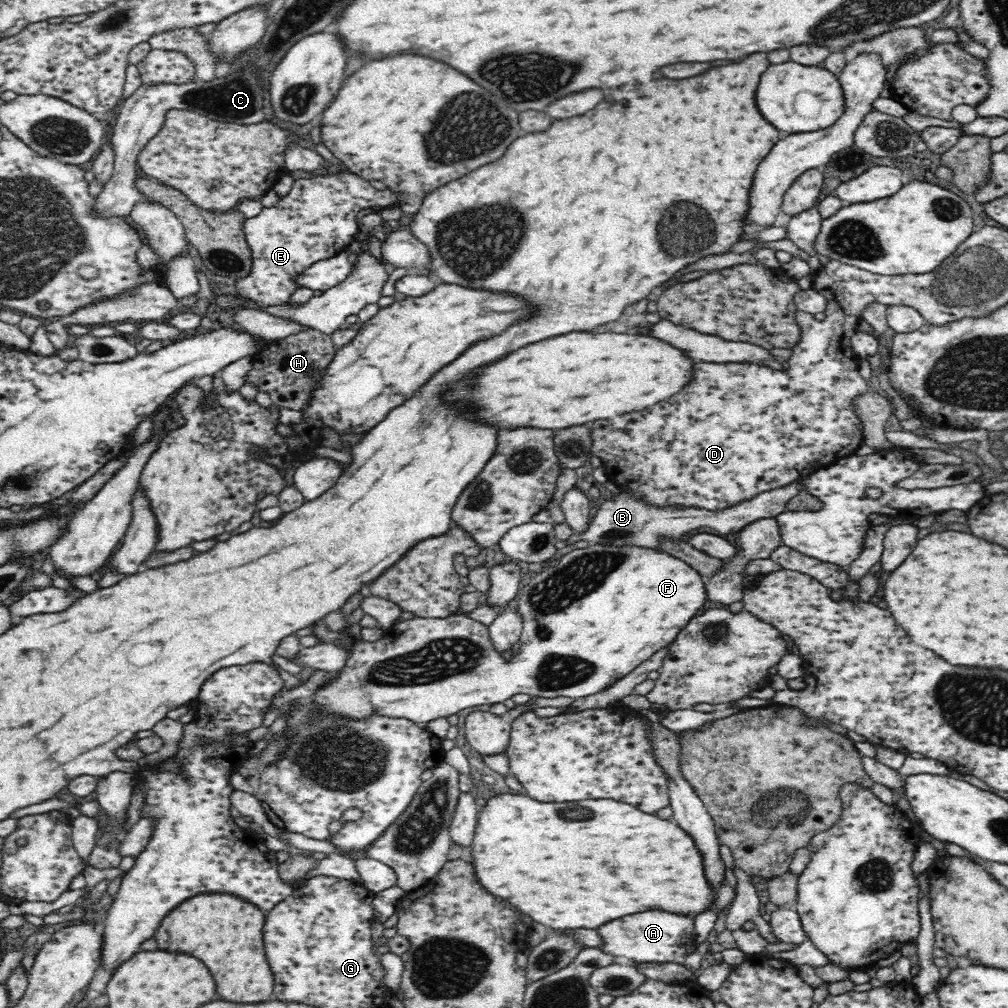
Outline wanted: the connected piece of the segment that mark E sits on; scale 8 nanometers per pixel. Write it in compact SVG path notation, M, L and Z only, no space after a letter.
M349 171L331 175L318 175L294 179L292 190L283 196L275 206L265 208L256 217L247 218L243 231L251 252L251 272L248 276L236 280L239 297L262 306L286 304L298 290L298 276L302 276L314 263L326 260L346 250L355 240L359 231L358 214L368 208L389 208L398 204L399 197L394 191L386 188L378 190L370 182L359 178Z

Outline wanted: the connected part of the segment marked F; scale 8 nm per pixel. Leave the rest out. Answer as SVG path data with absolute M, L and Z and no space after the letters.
M589 544L559 556L558 564L523 581L518 613L523 630L520 652L506 660L493 647L480 622L460 614L446 618L420 618L396 622L376 642L356 642L336 680L312 695L316 715L361 721L372 714L408 719L424 725L472 706L498 704L515 694L540 698L568 696L581 699L606 692L639 664L677 638L704 606L704 577L684 561L640 547Z

